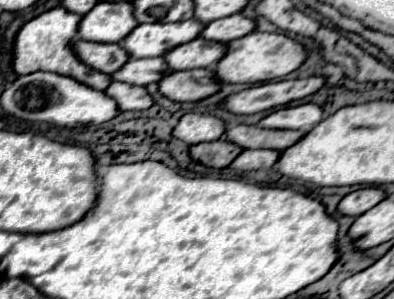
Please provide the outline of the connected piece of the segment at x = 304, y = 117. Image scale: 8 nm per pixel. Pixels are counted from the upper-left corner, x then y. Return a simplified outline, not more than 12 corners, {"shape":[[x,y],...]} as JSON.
{"shape":[[316,104],[288,106],[258,126],[310,130],[324,118]]}

